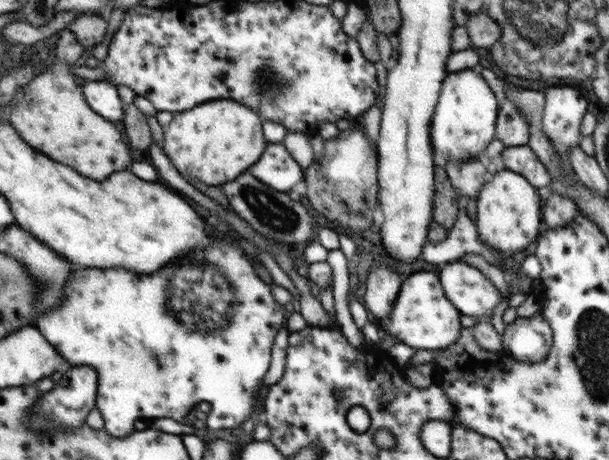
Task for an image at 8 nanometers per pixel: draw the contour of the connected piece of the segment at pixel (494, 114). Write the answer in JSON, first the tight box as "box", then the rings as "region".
{"box":[430,67,500,167],"region":[[[479,67],[450,72],[438,97],[430,124],[434,165],[443,167],[447,161],[479,158],[489,142],[495,139],[494,128],[500,109],[493,90],[479,73]]]}

